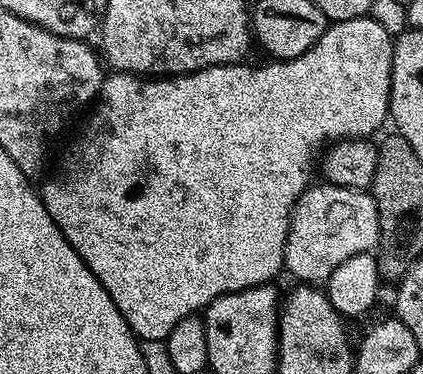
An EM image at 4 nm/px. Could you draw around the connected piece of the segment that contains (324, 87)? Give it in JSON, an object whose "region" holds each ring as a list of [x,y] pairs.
{"region":[[[365,16],[332,22],[328,31],[302,56],[268,60],[265,66],[211,66],[205,70],[195,70],[193,74],[160,77],[112,72],[105,77],[104,83],[100,85],[100,93],[91,107],[92,119],[89,120],[88,127],[69,148],[56,175],[43,179],[44,187],[41,185],[38,193],[44,200],[46,212],[50,212],[54,224],[58,224],[62,236],[70,240],[102,288],[110,292],[110,300],[114,300],[118,312],[122,312],[126,324],[137,339],[163,342],[170,336],[170,332],[174,332],[174,324],[186,320],[186,316],[199,315],[207,310],[208,305],[218,296],[269,285],[276,280],[272,278],[282,274],[292,210],[313,181],[312,170],[314,174],[314,167],[322,151],[329,144],[343,142],[345,138],[367,139],[383,122],[389,121],[393,45],[393,35],[388,34],[376,18]]]}

